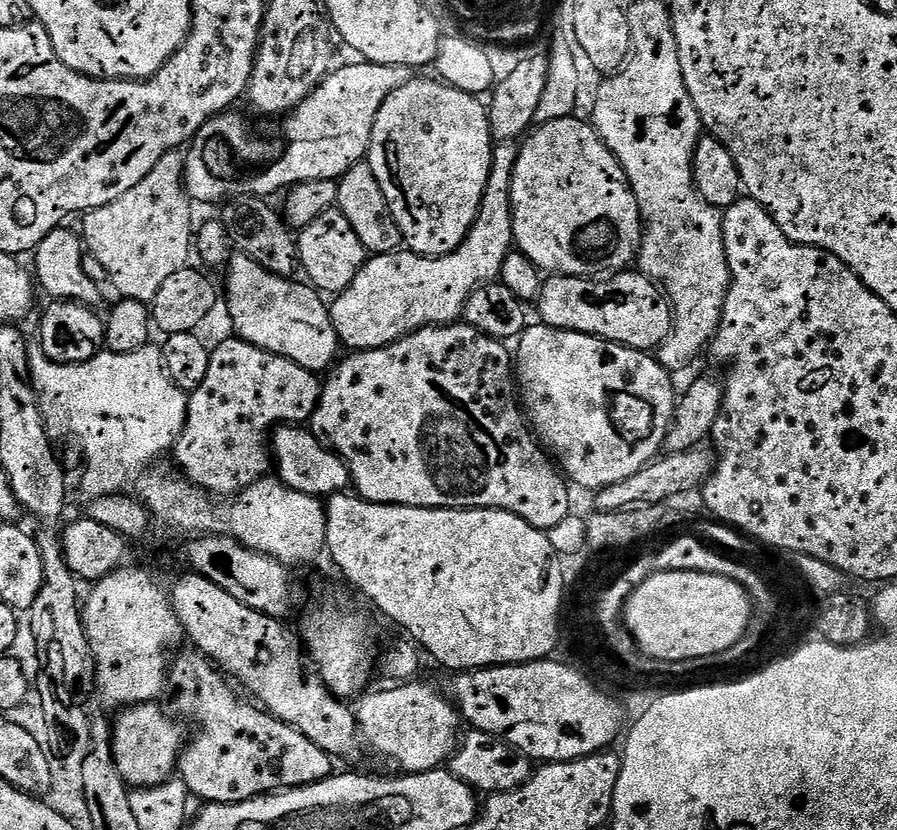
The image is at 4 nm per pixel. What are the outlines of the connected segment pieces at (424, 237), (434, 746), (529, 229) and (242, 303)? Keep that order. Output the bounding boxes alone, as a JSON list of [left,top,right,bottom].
[[366,78,494,256],[354,682,461,774],[512,115,642,278],[226,254,342,374]]

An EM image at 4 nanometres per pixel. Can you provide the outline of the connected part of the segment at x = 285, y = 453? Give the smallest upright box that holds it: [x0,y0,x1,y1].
[270,425,351,498]

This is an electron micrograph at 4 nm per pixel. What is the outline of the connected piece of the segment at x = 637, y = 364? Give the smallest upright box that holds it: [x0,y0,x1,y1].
[514,322,678,490]

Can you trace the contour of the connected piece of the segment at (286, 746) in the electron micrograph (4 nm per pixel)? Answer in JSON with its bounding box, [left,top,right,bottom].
[167,650,334,804]

